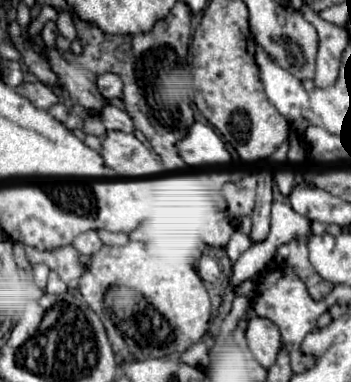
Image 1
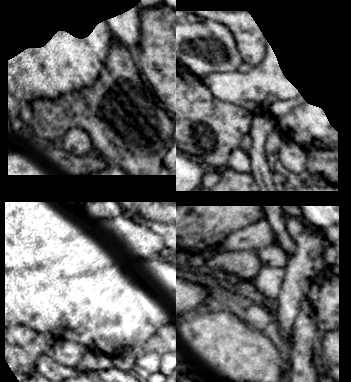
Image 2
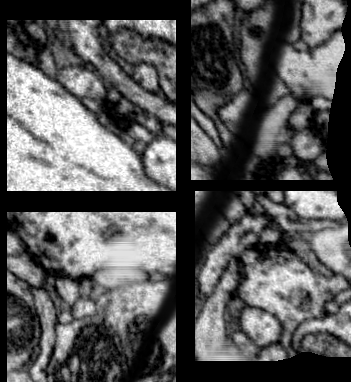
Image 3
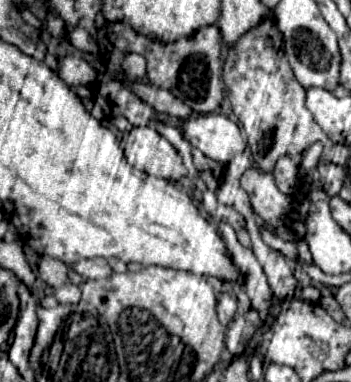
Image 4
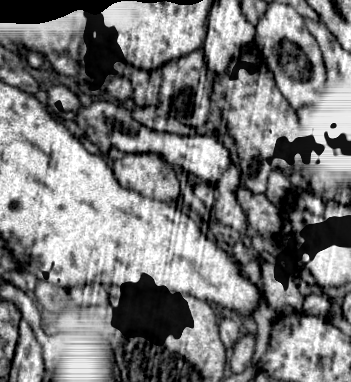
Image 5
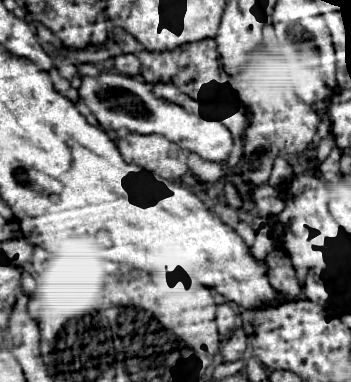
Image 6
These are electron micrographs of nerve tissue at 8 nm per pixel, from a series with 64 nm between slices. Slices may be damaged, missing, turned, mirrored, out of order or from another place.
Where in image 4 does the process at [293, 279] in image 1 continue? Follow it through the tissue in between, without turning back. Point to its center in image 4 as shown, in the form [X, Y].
[302, 335]

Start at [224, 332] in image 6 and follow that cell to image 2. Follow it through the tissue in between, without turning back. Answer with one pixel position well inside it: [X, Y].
[258, 317]

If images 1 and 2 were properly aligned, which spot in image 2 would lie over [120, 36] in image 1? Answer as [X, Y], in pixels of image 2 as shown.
[70, 88]

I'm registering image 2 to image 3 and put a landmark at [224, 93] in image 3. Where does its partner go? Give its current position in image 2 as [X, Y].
[157, 140]

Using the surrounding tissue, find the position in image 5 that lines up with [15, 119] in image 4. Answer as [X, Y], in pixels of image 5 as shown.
[6, 150]

